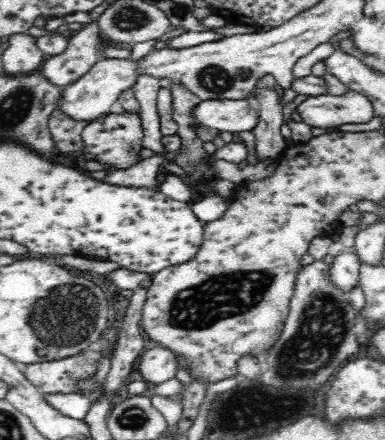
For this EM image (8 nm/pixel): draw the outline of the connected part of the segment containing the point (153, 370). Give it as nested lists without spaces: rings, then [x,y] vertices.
[[[162,346],[145,350],[140,355],[138,372],[150,387],[166,383],[175,377],[177,372],[176,356],[174,352]]]

